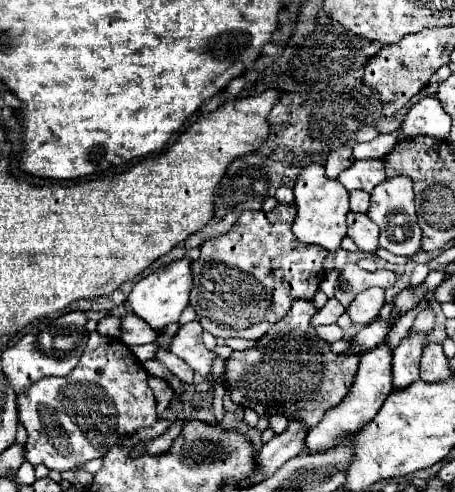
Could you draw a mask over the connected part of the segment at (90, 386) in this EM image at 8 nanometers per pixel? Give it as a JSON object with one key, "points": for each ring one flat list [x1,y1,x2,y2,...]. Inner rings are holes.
{"points":[[99,332,89,334,85,352,77,368,73,368,69,376,47,376,37,380,17,396,17,410,19,420,27,430,25,458,31,460,33,466,43,464,49,470,57,472,75,470,95,458,103,458,115,446,117,438,121,438,123,434,133,434,139,428,153,426,157,422,155,398,151,388,147,386,147,372,143,370,143,364,119,338,103,336]]}

